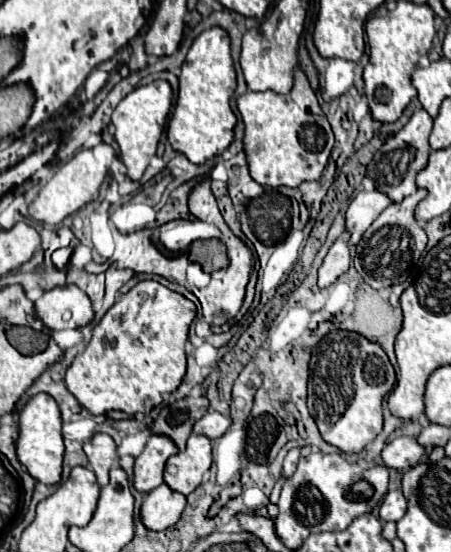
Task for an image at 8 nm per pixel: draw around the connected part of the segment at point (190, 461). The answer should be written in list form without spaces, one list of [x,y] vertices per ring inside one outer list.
[[[193,433],[187,441],[187,449],[173,455],[165,467],[165,483],[183,495],[195,491],[203,475],[211,467],[211,441],[205,435]]]

